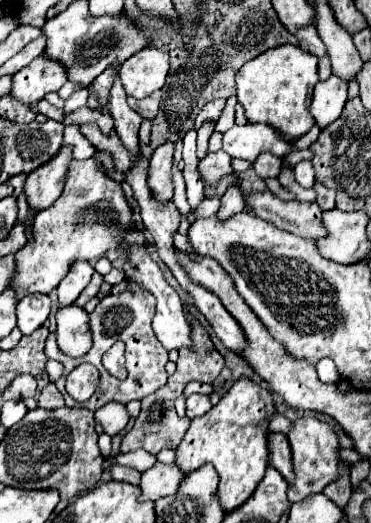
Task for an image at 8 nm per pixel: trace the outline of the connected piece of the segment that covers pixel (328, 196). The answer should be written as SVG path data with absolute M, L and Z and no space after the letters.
M316 183L316 185L314 185L314 191L316 191L316 203L320 205L322 211L326 211L326 209L334 209L334 207L336 207L336 203L334 203L336 193L334 193L332 189L328 189L328 187Z

